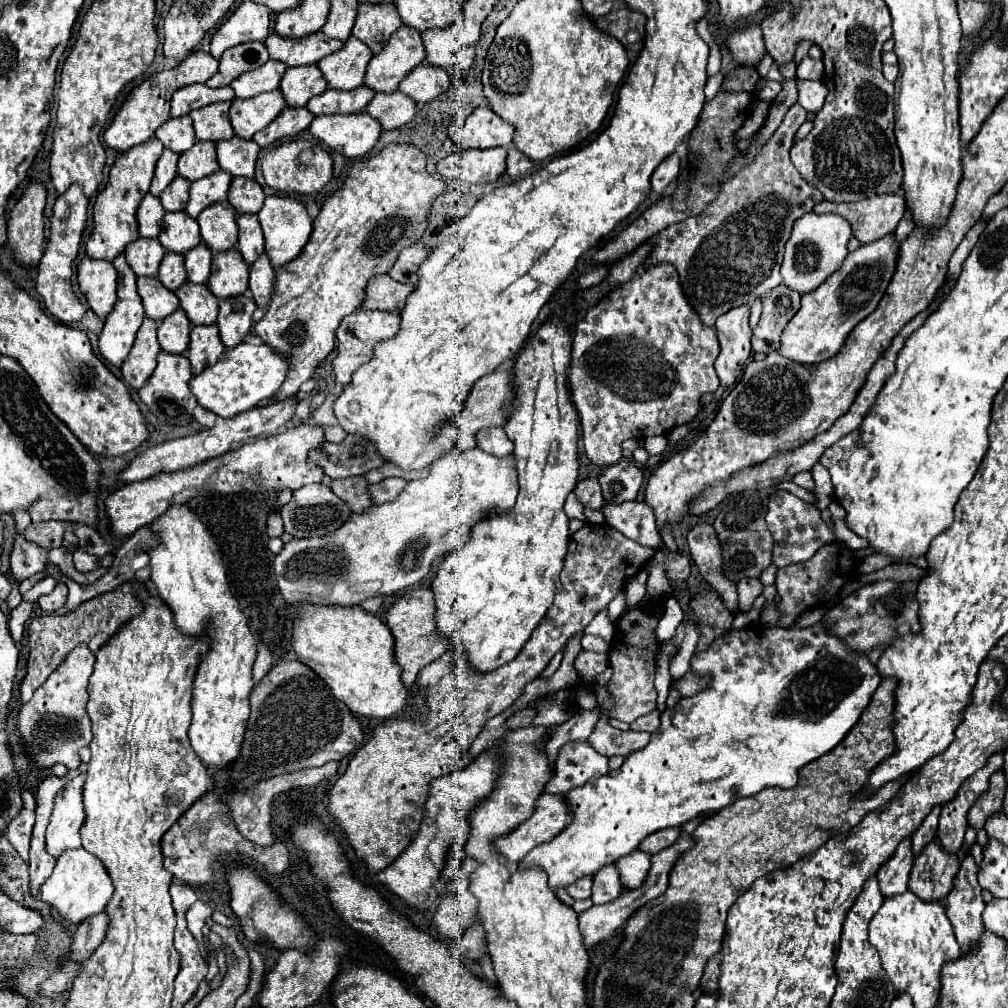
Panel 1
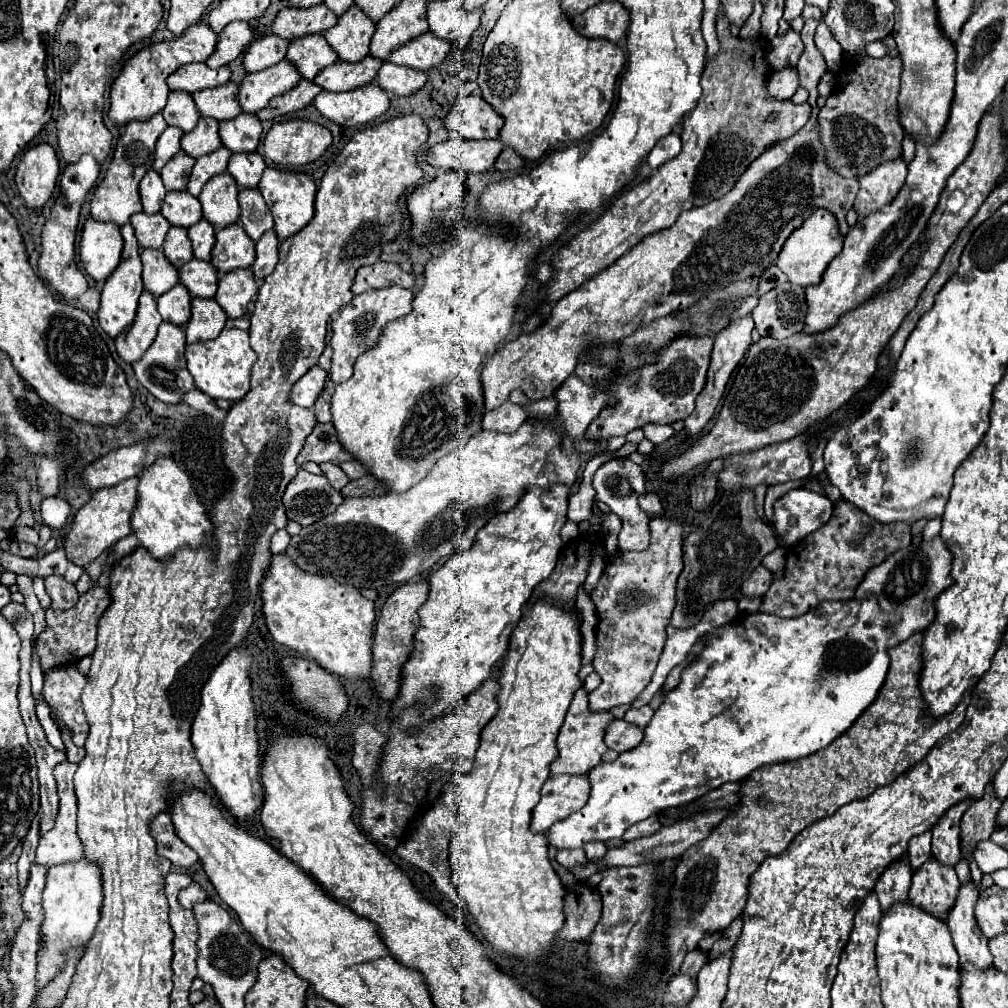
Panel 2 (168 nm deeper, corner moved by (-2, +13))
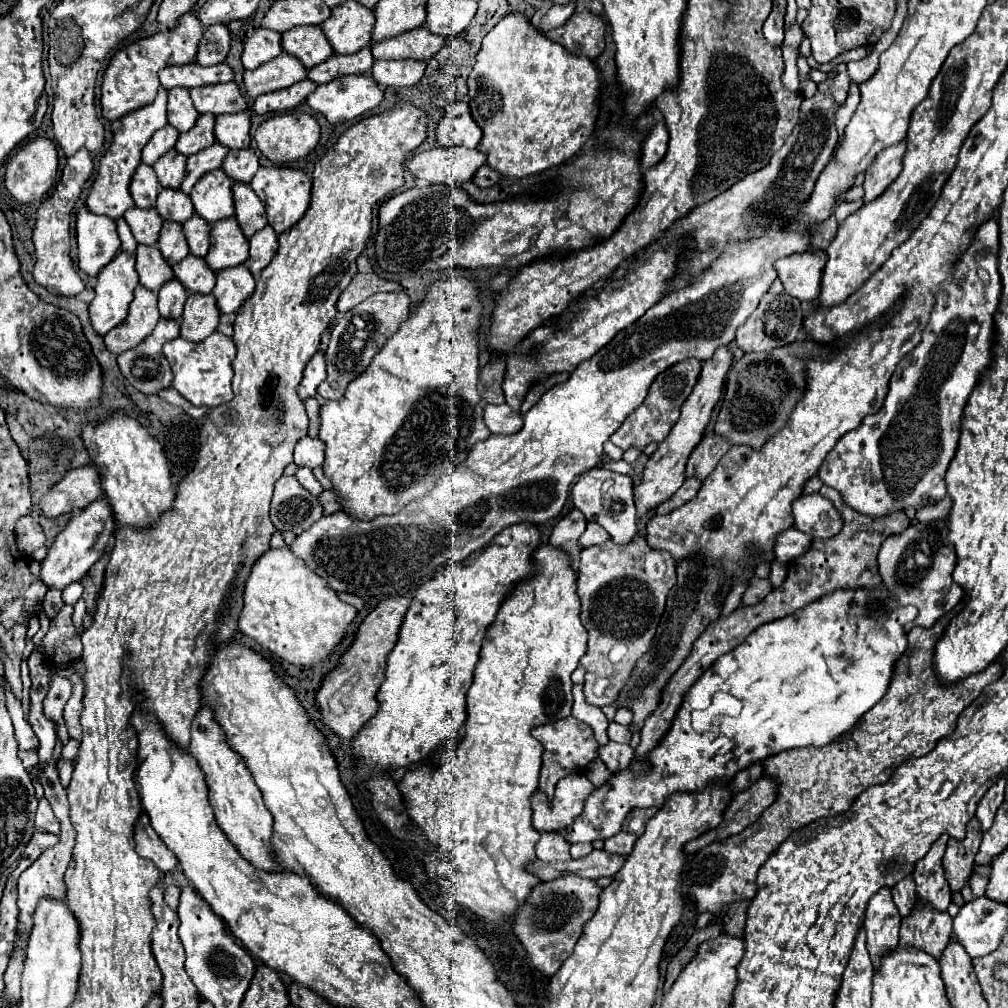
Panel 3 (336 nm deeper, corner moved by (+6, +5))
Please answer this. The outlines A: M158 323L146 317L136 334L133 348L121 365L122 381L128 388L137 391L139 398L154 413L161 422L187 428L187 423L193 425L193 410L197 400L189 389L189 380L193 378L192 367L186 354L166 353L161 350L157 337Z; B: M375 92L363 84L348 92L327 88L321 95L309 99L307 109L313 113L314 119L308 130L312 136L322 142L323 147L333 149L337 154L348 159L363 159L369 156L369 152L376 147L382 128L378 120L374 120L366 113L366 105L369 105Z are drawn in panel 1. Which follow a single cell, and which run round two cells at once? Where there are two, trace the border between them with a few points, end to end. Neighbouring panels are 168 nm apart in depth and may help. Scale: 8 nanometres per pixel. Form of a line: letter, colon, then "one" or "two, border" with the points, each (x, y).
A: two, border (160, 349), (155, 357), (154, 369), (146, 381), (136, 390)
B: two, border (365, 110), (334, 114), (322, 113), (314, 116)

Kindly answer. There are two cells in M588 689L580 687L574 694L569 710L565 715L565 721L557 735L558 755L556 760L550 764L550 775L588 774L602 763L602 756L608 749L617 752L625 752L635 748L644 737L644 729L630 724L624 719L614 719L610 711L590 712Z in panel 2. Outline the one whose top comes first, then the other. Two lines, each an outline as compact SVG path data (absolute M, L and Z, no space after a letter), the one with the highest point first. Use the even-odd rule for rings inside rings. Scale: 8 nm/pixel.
M585 687L578 688L574 694L569 710L565 715L565 721L557 735L558 755L556 760L550 764L550 775L588 774L592 768L602 763L602 756L608 750L604 743L604 733L614 716L610 711L590 712L588 708L589 694L590 692Z
M613 719L604 733L604 743L610 750L625 752L635 748L644 737L644 729L624 719Z

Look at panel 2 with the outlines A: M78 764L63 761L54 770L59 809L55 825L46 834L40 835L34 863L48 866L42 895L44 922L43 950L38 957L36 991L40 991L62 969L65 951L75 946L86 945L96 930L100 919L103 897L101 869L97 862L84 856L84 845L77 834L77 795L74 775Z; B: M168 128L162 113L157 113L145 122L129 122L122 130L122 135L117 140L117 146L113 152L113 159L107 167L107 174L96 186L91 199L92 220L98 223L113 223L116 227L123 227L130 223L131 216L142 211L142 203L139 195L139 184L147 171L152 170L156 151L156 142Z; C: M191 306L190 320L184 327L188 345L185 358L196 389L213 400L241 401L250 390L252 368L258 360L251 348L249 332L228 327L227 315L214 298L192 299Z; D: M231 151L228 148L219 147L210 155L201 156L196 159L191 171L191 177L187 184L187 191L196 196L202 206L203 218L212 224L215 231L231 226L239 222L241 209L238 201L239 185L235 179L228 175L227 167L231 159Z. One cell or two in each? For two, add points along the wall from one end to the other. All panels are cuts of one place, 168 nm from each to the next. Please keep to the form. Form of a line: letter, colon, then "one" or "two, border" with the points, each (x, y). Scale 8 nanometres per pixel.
A: two, border (83, 855), (76, 859), (67, 860), (48, 867)
B: one
C: two, border (226, 325), (213, 339), (187, 344)
D: two, border (225, 171), (215, 175), (201, 189), (198, 196)

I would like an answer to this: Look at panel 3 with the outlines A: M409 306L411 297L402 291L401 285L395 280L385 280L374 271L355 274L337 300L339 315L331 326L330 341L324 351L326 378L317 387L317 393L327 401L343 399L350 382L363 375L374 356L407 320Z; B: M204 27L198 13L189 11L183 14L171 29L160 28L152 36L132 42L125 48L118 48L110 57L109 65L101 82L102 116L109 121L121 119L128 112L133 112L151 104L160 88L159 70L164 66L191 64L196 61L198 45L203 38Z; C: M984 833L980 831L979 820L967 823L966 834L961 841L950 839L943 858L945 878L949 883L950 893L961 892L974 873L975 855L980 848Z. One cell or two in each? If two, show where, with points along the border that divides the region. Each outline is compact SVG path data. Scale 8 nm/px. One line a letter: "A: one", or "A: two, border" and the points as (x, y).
A: two, border (401, 291), (374, 293), (339, 314)
B: one
C: one

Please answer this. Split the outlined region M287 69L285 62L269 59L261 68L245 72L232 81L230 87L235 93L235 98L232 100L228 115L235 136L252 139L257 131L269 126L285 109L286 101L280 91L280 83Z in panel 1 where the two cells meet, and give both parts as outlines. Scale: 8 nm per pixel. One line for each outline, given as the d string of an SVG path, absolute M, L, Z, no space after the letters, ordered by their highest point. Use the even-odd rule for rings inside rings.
M269 59L261 68L241 74L232 81L230 87L238 99L248 99L259 93L272 92L274 89L280 89L283 74L287 69L285 62Z
M280 89L259 93L248 99L233 98L228 115L235 136L252 139L257 131L269 126L285 106L286 101Z

